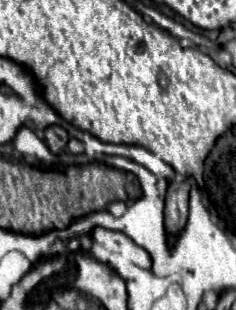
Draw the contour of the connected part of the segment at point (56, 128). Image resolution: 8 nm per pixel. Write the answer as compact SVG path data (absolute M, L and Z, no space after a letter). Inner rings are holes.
M50 125L44 129L44 139L46 139L52 153L60 153L62 147L68 143L68 133L60 125Z

